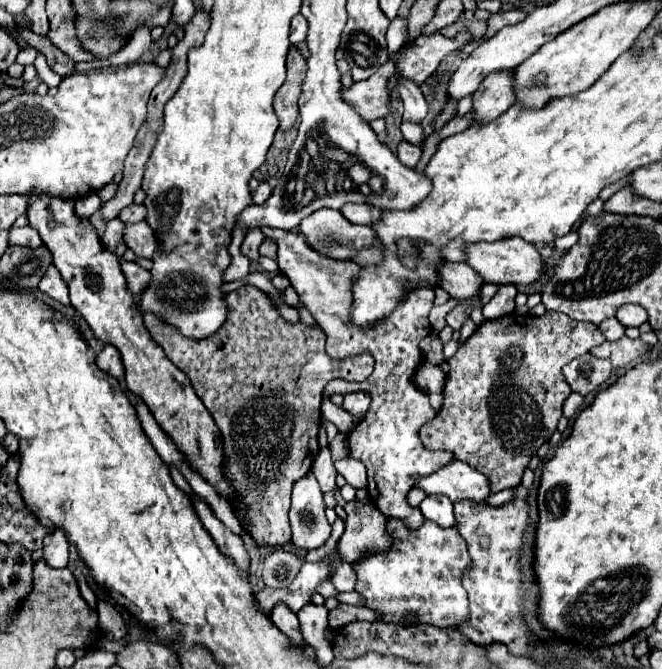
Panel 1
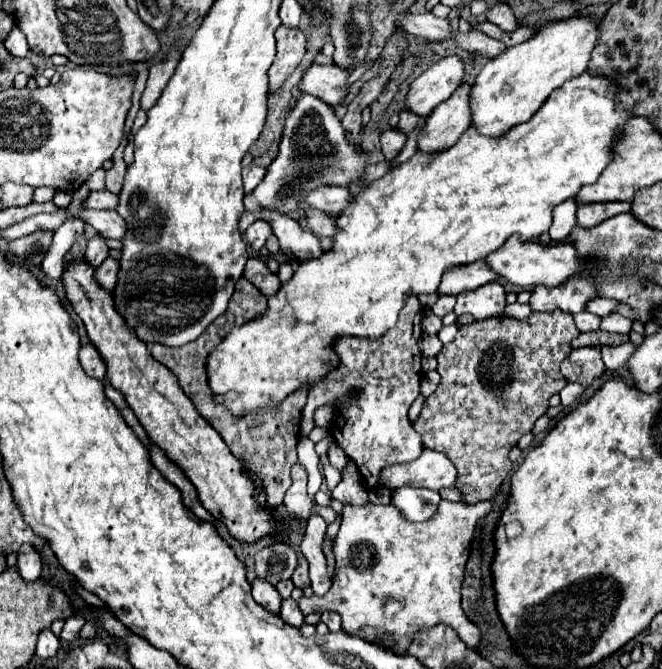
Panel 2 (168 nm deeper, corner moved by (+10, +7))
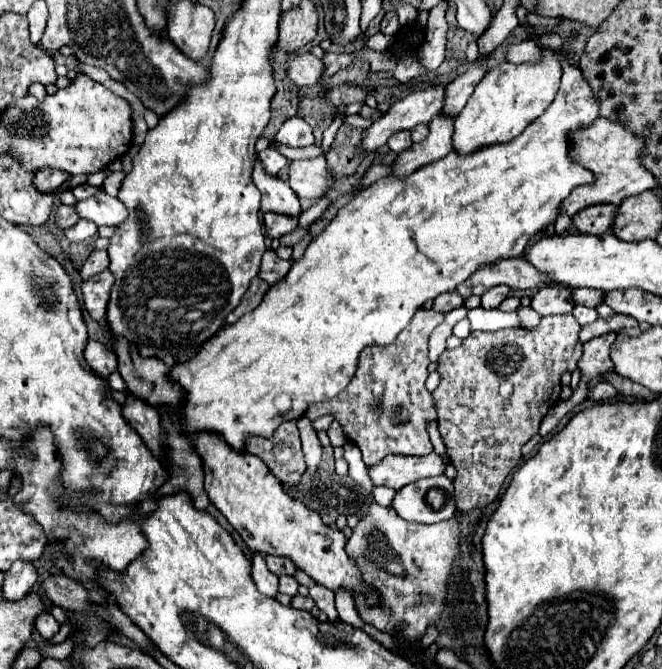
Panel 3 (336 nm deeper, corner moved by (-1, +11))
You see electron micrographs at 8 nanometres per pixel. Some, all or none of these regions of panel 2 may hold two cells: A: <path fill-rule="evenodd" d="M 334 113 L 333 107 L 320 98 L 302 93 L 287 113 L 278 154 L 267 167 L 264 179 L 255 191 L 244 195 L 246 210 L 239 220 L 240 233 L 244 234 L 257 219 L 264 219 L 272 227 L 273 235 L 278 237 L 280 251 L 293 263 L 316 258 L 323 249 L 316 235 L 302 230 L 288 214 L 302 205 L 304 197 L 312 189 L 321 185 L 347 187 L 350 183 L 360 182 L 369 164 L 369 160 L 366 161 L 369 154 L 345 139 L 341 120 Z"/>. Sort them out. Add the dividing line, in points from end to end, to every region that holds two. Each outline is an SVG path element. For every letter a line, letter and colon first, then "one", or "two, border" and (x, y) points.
A: two, border (246, 210), (258, 211), (263, 208), (271, 208), (282, 211), (287, 215)

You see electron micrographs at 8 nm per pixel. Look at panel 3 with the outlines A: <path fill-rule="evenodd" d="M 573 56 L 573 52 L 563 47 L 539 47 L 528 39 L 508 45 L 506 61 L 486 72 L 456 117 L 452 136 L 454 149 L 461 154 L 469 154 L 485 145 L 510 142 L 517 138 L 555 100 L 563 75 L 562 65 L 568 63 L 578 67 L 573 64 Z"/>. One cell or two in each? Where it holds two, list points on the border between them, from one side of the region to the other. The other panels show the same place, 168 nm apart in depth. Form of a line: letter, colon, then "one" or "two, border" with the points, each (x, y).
A: two, border (541, 47), (540, 56), (535, 62), (511, 63), (505, 61)

